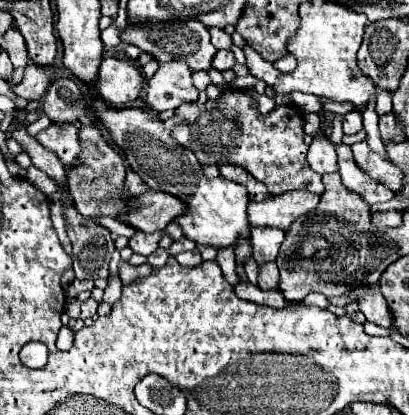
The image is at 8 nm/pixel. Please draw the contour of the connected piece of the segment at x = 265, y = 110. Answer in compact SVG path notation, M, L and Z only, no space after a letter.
M241 88L241 90L245 90L255 102L257 102L257 112L259 114L269 114L273 108L275 108L275 102L269 98L269 96L261 96L261 94L257 94L253 88Z

